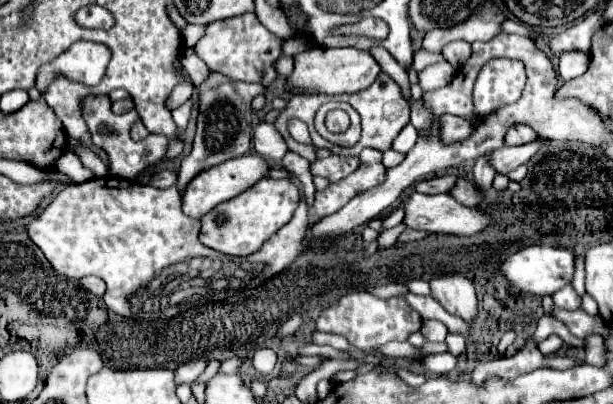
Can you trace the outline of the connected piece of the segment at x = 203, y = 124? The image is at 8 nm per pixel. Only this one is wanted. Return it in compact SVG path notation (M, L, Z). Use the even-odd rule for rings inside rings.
M211 74L197 92L197 104L199 104L199 118L197 118L197 134L193 142L193 150L189 156L181 160L179 168L179 180L177 190L183 194L183 188L205 168L213 168L225 160L239 158L249 152L251 148L251 100L261 90L259 84L247 84L229 80L221 74Z

